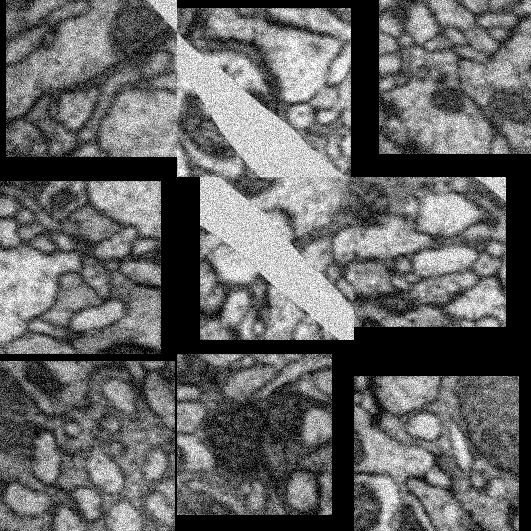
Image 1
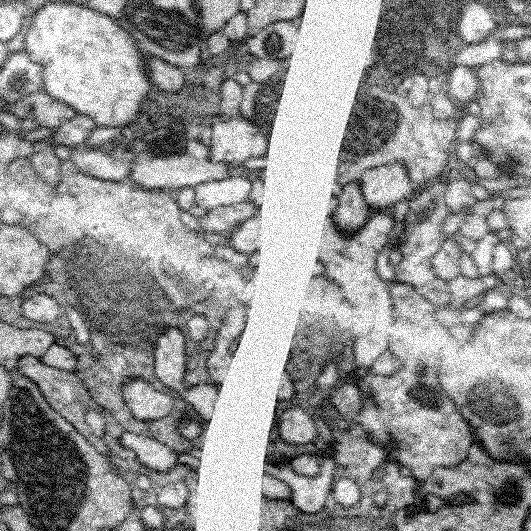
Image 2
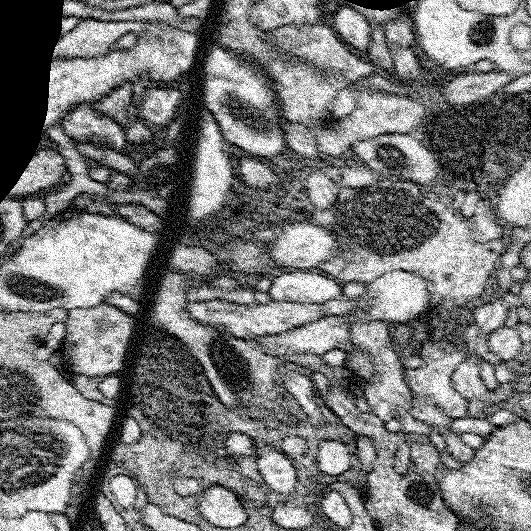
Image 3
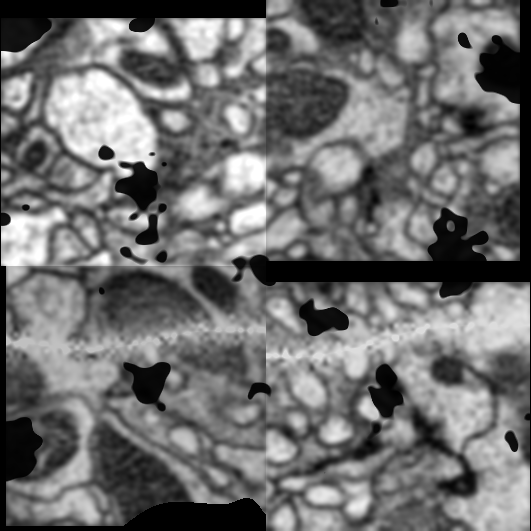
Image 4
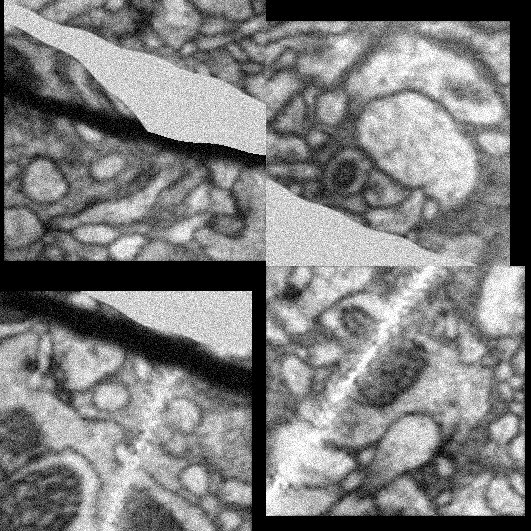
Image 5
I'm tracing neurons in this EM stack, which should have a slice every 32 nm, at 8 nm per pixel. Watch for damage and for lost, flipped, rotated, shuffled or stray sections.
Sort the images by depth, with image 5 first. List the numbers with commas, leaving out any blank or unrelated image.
5, 3, 4, 1, 2

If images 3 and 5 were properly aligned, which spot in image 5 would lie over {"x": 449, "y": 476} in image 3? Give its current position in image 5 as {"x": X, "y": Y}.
{"x": 252, "y": 81}

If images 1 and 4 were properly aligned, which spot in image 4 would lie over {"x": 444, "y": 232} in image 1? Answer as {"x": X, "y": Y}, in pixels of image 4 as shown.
{"x": 252, "y": 187}

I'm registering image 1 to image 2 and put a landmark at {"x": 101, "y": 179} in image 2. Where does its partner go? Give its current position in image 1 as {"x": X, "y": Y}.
{"x": 149, "y": 285}

